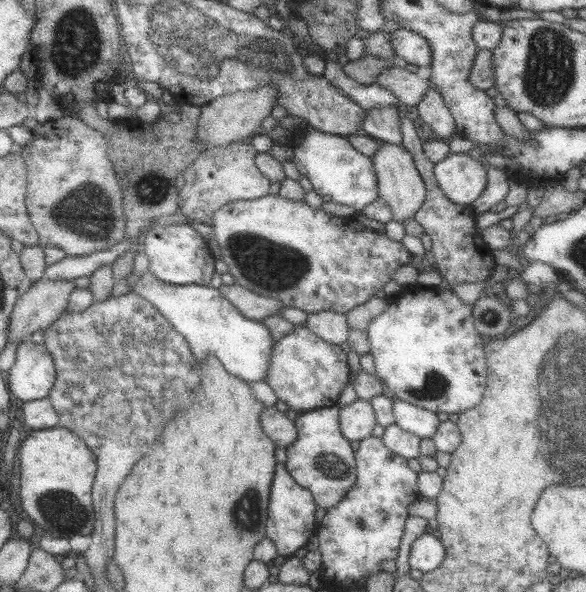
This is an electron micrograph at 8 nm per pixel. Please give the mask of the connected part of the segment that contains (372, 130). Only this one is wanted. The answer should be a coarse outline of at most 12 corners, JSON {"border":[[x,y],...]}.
{"border":[[397,106],[366,109],[360,134],[402,145]]}

